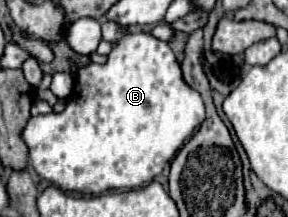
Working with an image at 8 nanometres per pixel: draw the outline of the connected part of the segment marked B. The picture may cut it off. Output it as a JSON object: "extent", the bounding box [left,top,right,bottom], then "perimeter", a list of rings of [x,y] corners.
{"extent":[22,24,204,194],"perimeter":[[[104,24],[102,36],[114,44],[106,64],[86,64],[78,68],[72,96],[62,112],[32,116],[22,130],[22,140],[30,150],[30,164],[36,174],[66,192],[102,194],[110,188],[138,188],[152,182],[164,166],[204,122],[202,96],[190,88],[172,48],[146,32],[122,32],[118,24]]]}

